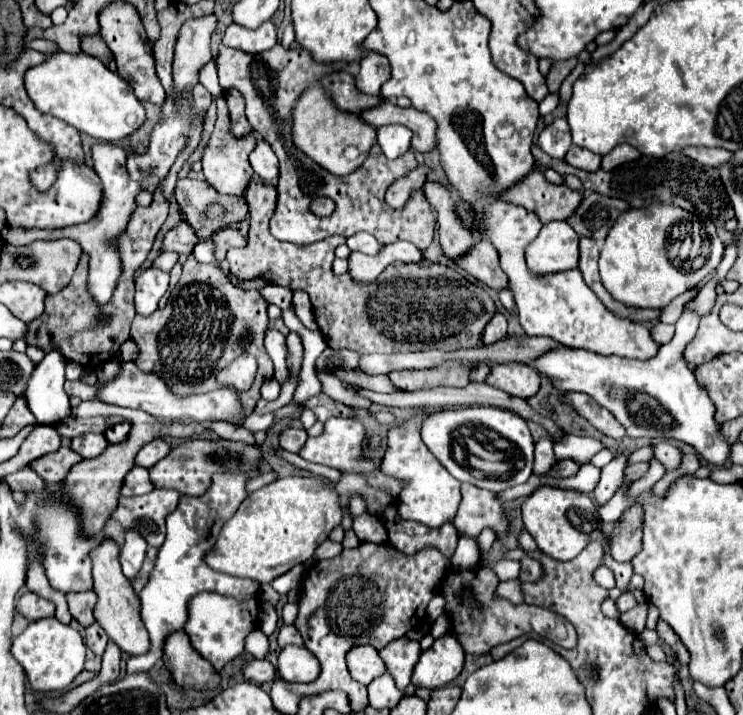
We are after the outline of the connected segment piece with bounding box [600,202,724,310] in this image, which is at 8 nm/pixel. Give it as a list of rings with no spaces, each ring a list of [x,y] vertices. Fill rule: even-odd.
[[[654,202],[646,208],[630,208],[618,216],[616,224],[610,228],[604,248],[600,252],[600,276],[604,288],[622,304],[634,308],[662,310],[676,296],[690,288],[696,288],[704,278],[708,278],[722,260],[724,244],[718,240],[716,232],[708,234],[710,254],[702,268],[680,268],[674,266],[668,256],[668,234],[680,220],[692,220],[694,214],[664,202]]]

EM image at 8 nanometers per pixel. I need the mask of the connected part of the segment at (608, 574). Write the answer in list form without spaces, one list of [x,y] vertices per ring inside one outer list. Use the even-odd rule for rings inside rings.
[[[600,566],[596,572],[594,572],[594,580],[604,586],[604,588],[614,588],[616,586],[616,580],[614,580],[614,574],[608,566]]]

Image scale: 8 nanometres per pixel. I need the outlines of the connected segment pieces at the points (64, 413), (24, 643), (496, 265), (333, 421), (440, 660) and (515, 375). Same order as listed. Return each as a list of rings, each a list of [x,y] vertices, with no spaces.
[[[50,352],[32,370],[22,396],[38,424],[56,426],[72,414],[68,394],[64,392],[64,366],[66,360],[58,352]]]
[[[40,618],[30,622],[12,644],[12,654],[24,666],[28,682],[36,692],[52,692],[70,686],[72,680],[84,670],[84,652],[86,646],[82,636],[58,618]]]
[[[488,240],[476,242],[476,246],[468,252],[468,256],[462,256],[458,260],[458,266],[466,270],[472,278],[476,278],[480,284],[492,290],[508,288],[508,276],[500,268],[500,256],[492,246],[492,242]]]
[[[330,418],[324,422],[324,432],[316,438],[308,438],[306,446],[302,448],[300,456],[308,462],[316,462],[316,464],[324,464],[324,466],[330,466],[330,468],[336,468],[340,470],[342,474],[344,472],[354,472],[354,474],[364,474],[368,484],[372,488],[380,488],[384,490],[386,494],[390,494],[394,500],[400,496],[400,488],[404,488],[402,480],[396,480],[394,476],[388,476],[380,470],[380,466],[376,466],[374,462],[366,460],[364,458],[364,450],[368,446],[368,434],[364,430],[364,426],[358,422],[358,420],[348,420],[348,418]]]
[[[454,634],[440,636],[432,648],[420,654],[420,660],[412,674],[416,688],[438,688],[458,678],[464,666],[464,650]]]
[[[500,364],[494,366],[486,378],[486,384],[504,390],[510,396],[518,396],[518,398],[532,398],[538,388],[540,388],[540,374],[528,366],[528,364]]]

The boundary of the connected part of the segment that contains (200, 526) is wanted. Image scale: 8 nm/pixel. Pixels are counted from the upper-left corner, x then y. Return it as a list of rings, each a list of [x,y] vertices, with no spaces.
[[[216,474],[212,478],[212,488],[204,496],[182,496],[178,508],[166,518],[166,540],[162,544],[160,558],[156,560],[156,566],[152,570],[150,582],[146,588],[140,592],[142,600],[142,620],[146,624],[146,630],[150,632],[150,652],[144,656],[130,656],[128,658],[128,674],[140,672],[140,670],[150,670],[156,666],[156,662],[162,660],[162,650],[164,650],[164,640],[172,634],[172,630],[182,630],[186,624],[186,604],[192,596],[200,592],[220,592],[226,596],[234,598],[248,598],[258,592],[258,584],[254,580],[240,580],[236,576],[228,576],[222,572],[216,572],[208,566],[204,566],[204,556],[206,550],[212,548],[214,544],[214,524],[226,522],[232,512],[242,504],[242,500],[248,496],[246,494],[246,480],[250,476],[244,474]]]

